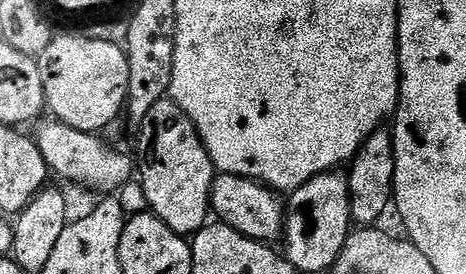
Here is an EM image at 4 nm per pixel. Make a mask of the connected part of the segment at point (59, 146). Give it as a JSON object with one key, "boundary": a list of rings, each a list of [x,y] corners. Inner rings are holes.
{"boundary":[[[51,119],[36,135],[36,143],[42,151],[43,158],[49,171],[59,176],[62,180],[79,180],[87,184],[98,194],[114,194],[117,188],[122,188],[130,180],[130,175],[135,175],[136,164],[129,160],[122,152],[109,148],[101,139],[101,135],[84,130],[72,130],[72,126],[61,124],[58,120]]]}

